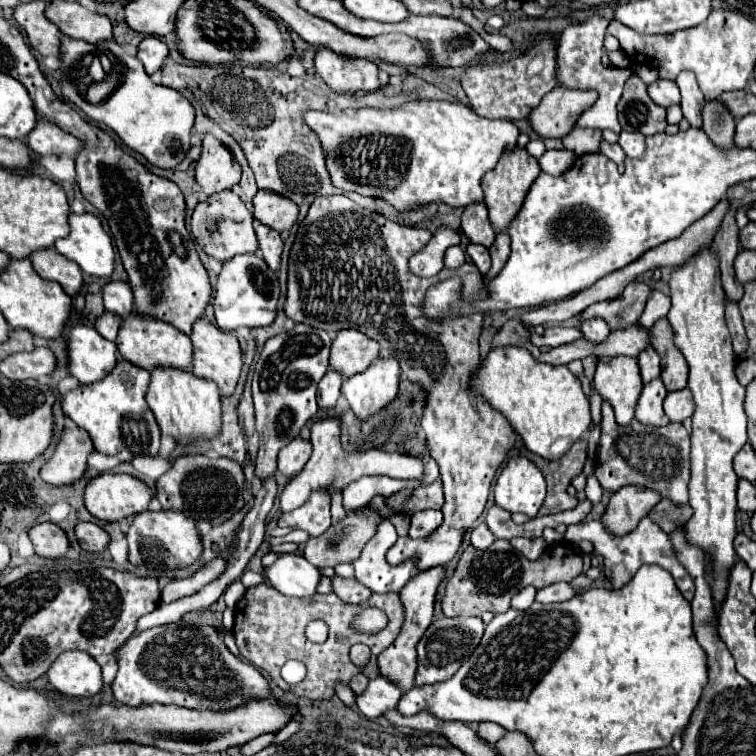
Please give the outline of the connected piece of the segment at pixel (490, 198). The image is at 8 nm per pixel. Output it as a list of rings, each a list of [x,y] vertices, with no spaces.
[[[512,148],[502,154],[496,168],[490,174],[484,174],[482,178],[482,190],[484,190],[484,202],[490,210],[490,222],[494,230],[506,230],[510,224],[510,218],[518,212],[518,206],[522,204],[522,198],[526,196],[526,190],[530,188],[530,182],[538,178],[540,166],[534,156],[528,154],[526,148]]]

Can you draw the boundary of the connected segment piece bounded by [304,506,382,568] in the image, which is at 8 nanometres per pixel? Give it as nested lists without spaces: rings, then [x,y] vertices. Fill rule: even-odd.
[[[370,506],[354,508],[354,510],[346,512],[346,516],[344,516],[342,522],[336,522],[324,534],[320,534],[316,538],[310,538],[306,542],[306,548],[304,548],[304,558],[310,564],[318,566],[318,568],[322,568],[322,566],[336,566],[340,562],[348,562],[350,564],[354,558],[358,558],[358,554],[362,552],[364,544],[374,536],[374,532],[376,532],[376,528],[378,528],[380,522],[382,522],[380,512],[372,510]],[[374,520],[376,520],[376,524],[374,524]]]

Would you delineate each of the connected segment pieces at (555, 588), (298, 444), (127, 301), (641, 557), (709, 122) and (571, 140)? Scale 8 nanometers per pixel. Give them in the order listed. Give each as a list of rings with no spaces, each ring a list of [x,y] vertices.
[[[556,582],[556,584],[550,584],[542,590],[538,590],[536,600],[542,604],[554,604],[554,602],[566,602],[566,600],[574,598],[576,594],[578,592],[568,582]]]
[[[294,438],[290,444],[286,444],[280,454],[278,454],[278,470],[288,476],[294,478],[304,464],[308,462],[312,454],[312,444],[310,440],[302,440],[302,438]]]
[[[108,282],[102,288],[104,308],[118,316],[128,316],[134,310],[134,296],[126,282]]]
[[[644,516],[640,520],[640,524],[632,532],[628,532],[624,536],[608,534],[602,522],[582,522],[578,526],[568,526],[568,532],[564,536],[566,542],[572,542],[572,538],[576,538],[576,536],[578,536],[578,540],[590,540],[594,544],[596,552],[604,556],[602,570],[604,570],[606,578],[610,580],[610,584],[614,588],[622,588],[624,584],[628,584],[632,580],[632,576],[638,572],[640,566],[658,564],[658,566],[662,566],[664,570],[668,570],[672,574],[672,578],[678,584],[678,590],[682,592],[682,596],[688,602],[692,602],[692,598],[694,598],[694,582],[692,582],[692,578],[686,574],[684,566],[678,562],[678,558],[674,554],[674,548],[672,548],[672,542],[670,542],[670,536],[658,524],[654,524],[648,516]]]
[[[706,98],[702,110],[702,130],[718,148],[734,148],[736,120],[720,98]]]
[[[574,126],[572,132],[568,132],[562,142],[570,144],[570,150],[578,156],[586,154],[586,152],[598,152],[598,140],[602,140],[602,132],[594,130],[594,128],[580,128]]]

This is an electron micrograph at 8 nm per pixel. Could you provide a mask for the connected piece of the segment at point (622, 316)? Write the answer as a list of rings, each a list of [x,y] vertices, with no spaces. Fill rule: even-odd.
[[[630,282],[624,292],[612,300],[604,300],[598,304],[588,306],[584,312],[580,312],[580,320],[588,318],[602,318],[610,326],[610,330],[628,328],[638,322],[644,304],[648,300],[650,288],[644,282]]]

